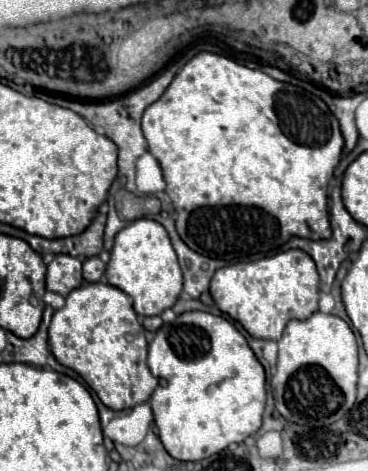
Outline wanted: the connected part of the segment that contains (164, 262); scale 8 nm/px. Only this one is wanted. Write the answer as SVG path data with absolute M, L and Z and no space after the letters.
M145 217L131 221L115 235L105 277L113 287L119 287L133 299L133 307L141 317L159 315L163 309L173 307L183 289L183 275L177 263L177 253L171 247L165 227Z

